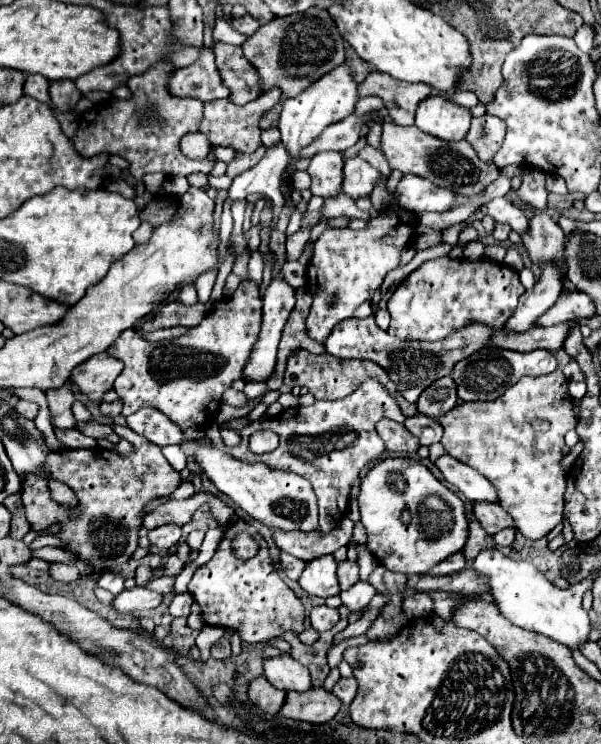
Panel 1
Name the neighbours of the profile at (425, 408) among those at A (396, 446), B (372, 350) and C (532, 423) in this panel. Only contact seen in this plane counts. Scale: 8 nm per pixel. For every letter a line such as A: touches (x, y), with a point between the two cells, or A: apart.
A: apart
B: touches (430, 384)
C: touches (446, 412)

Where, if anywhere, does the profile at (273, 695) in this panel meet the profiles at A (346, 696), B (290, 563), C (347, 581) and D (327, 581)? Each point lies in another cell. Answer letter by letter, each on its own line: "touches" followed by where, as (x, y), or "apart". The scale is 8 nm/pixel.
A: apart
B: apart
C: apart
D: apart

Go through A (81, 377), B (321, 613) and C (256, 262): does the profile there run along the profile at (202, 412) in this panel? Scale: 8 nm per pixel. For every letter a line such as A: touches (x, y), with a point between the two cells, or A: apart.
A: touches (122, 368)
B: apart
C: touches (252, 278)

